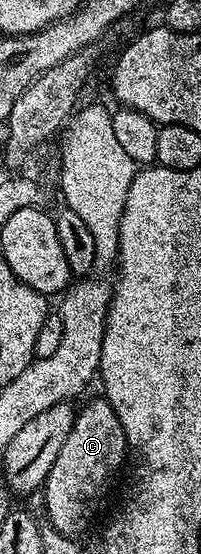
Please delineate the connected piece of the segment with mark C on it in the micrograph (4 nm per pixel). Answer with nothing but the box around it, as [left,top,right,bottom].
[41,399,128,537]

